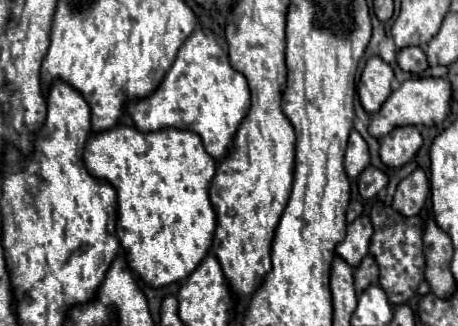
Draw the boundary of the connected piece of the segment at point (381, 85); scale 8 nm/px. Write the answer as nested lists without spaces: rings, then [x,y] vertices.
[[[370,57],[366,61],[366,67],[360,75],[360,83],[358,83],[358,95],[360,95],[360,103],[368,113],[376,113],[382,103],[388,99],[394,79],[394,71],[388,63],[384,63],[380,57]]]

